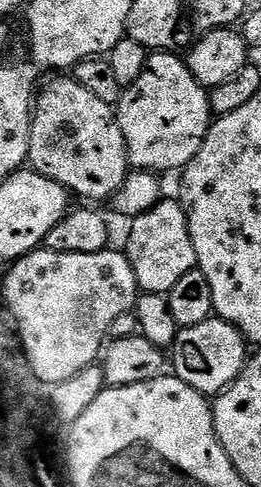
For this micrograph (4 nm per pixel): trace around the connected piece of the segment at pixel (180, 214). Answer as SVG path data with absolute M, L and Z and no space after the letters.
M163 200L148 212L129 223L130 235L126 238L124 253L132 264L132 272L136 272L138 289L144 294L169 295L176 283L188 272L196 269L198 257L192 244L192 236L188 228L188 216L184 212L181 201Z

